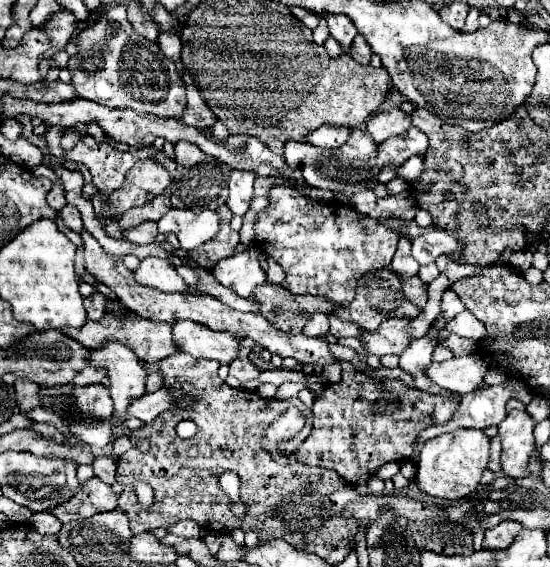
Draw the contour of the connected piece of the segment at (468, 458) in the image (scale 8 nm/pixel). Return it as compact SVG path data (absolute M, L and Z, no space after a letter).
M462 428L452 434L436 436L428 440L420 450L414 480L418 488L430 496L436 496L448 502L462 500L478 488L480 476L488 466L488 454L490 454L488 448L490 448L490 438L482 430Z

